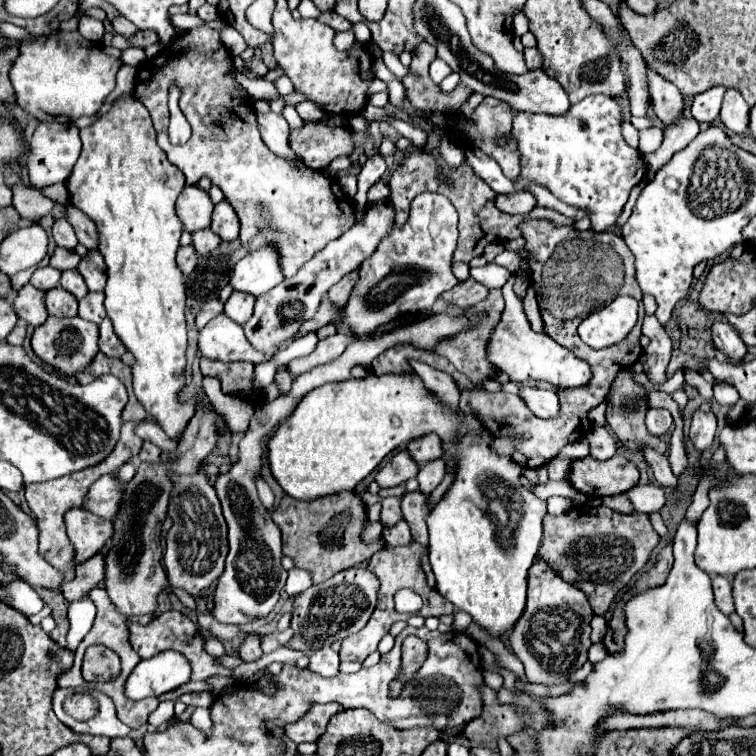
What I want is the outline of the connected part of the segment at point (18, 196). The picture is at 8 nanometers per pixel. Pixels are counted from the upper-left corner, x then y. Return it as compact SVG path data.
M14 186L14 200L12 206L18 210L22 220L38 222L44 214L48 214L54 206L54 202L46 198L42 192L38 192L32 186Z

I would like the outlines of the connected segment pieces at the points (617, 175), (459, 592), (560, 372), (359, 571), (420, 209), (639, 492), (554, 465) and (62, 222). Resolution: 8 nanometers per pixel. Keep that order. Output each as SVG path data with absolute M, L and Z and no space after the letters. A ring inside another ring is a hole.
M604 94L588 96L582 102L574 104L566 116L544 116L544 114L528 114L518 112L512 124L512 136L518 140L518 150L522 154L522 174L520 180L526 184L528 180L534 180L538 184L544 184L550 188L550 192L576 208L582 208L590 222L594 232L604 232L610 226L616 224L618 216L622 214L624 204L628 202L630 190L644 178L646 164L642 160L642 154L638 150L632 150L618 128L618 104Z
M368 374L364 378L324 384L308 392L296 406L294 414L276 428L268 442L270 470L286 494L308 502L320 496L354 490L354 486L364 480L394 448L432 432L440 436L444 456L454 468L452 486L428 514L428 556L438 592L456 608L468 612L472 620L484 626L490 634L502 636L512 630L514 622L524 612L526 576L542 544L546 502L540 500L532 488L524 488L520 464L512 464L510 456L500 456L492 450L494 436L480 424L480 416L448 408L424 386L418 374ZM460 426L466 426L468 434L460 436Z
M512 272L508 284L504 284L502 294L506 300L502 320L496 326L496 332L490 338L488 344L488 360L502 372L510 376L512 382L528 382L528 380L544 380L554 384L556 388L584 388L590 384L592 370L590 366L576 358L572 352L568 352L564 346L556 344L548 334L536 334L532 332L528 318L522 310L522 302L516 298L512 286L514 286L516 274Z
M348 568L340 574L326 580L328 596L322 594L322 584L314 584L302 594L294 598L292 610L292 630L294 638L290 640L290 648L294 650L318 650L324 642L346 638L360 628L366 626L372 610L376 608L376 592L378 592L378 578L368 572L366 568Z
M422 192L412 200L408 222L402 228L394 226L390 236L386 236L378 244L376 252L362 262L360 278L350 294L350 300L342 308L342 322L338 324L336 334L320 340L312 354L288 362L286 368L292 372L292 376L300 376L302 372L318 364L326 364L338 358L344 352L344 348L362 334L376 332L380 326L404 318L406 314L416 314L432 308L438 296L448 292L456 284L450 266L452 252L456 248L458 214L452 208L454 206L450 204L450 200L436 192Z
M653 484L636 485L628 491L628 497L638 512L656 512L666 504L663 488Z
M552 460L552 462L548 462L548 476L550 476L550 480L562 480L566 464L568 464L568 460Z
M58 218L58 220L54 220L52 236L54 236L54 240L56 240L56 246L60 246L60 248L74 250L74 246L78 244L76 234L74 234L74 228L68 224L66 218Z

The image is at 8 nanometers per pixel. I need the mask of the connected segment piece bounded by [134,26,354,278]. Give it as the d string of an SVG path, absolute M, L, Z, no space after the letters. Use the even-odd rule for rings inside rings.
M200 26L200 28L180 34L170 46L164 48L164 52L158 58L152 58L140 66L138 76L136 76L134 98L140 100L148 108L148 112L154 120L154 128L158 132L158 146L166 152L168 160L184 172L186 186L196 184L204 176L210 178L212 184L224 192L224 198L232 204L234 212L238 214L242 246L248 252L254 252L256 248L260 248L264 244L276 244L276 250L280 252L280 270L284 272L284 278L290 278L298 272L298 268L304 262L308 262L320 248L324 248L324 244L328 244L330 240L336 240L354 224L352 202L348 202L352 198L348 198L340 190L338 182L332 176L322 176L322 172L310 170L302 164L292 166L286 160L274 156L274 152L270 152L266 148L266 144L262 142L260 132L256 128L254 108L246 106L246 104L250 104L250 100L246 100L248 96L246 94L242 94L238 98L232 96L234 90L246 92L234 78L234 72L236 72L234 60L230 58L230 52L222 44L218 30ZM172 82L176 82L182 88L180 110L192 126L192 136L182 146L174 146L168 140L168 120L170 120L168 86Z

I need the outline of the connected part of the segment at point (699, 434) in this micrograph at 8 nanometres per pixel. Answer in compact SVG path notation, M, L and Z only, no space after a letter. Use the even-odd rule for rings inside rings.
M694 412L688 436L698 452L712 448L716 438L716 416L712 412Z

